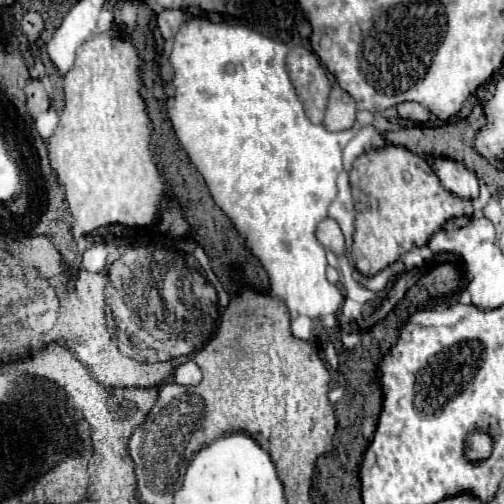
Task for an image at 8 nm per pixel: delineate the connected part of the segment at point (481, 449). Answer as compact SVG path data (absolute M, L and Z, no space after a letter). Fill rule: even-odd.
M472 431L464 439L464 449L466 449L466 459L468 461L484 461L492 455L492 445L494 439L488 431Z

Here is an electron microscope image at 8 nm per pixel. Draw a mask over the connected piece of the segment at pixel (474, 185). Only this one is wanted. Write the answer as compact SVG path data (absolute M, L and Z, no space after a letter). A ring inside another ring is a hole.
M434 157L432 167L444 189L464 199L474 199L478 195L478 177L474 171L464 167L464 163L448 157Z

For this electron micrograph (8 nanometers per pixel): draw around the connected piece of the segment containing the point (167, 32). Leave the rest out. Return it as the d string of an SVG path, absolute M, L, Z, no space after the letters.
M166 9L162 13L158 13L158 29L162 33L164 39L170 39L178 33L180 23L182 23L182 11L180 9Z

